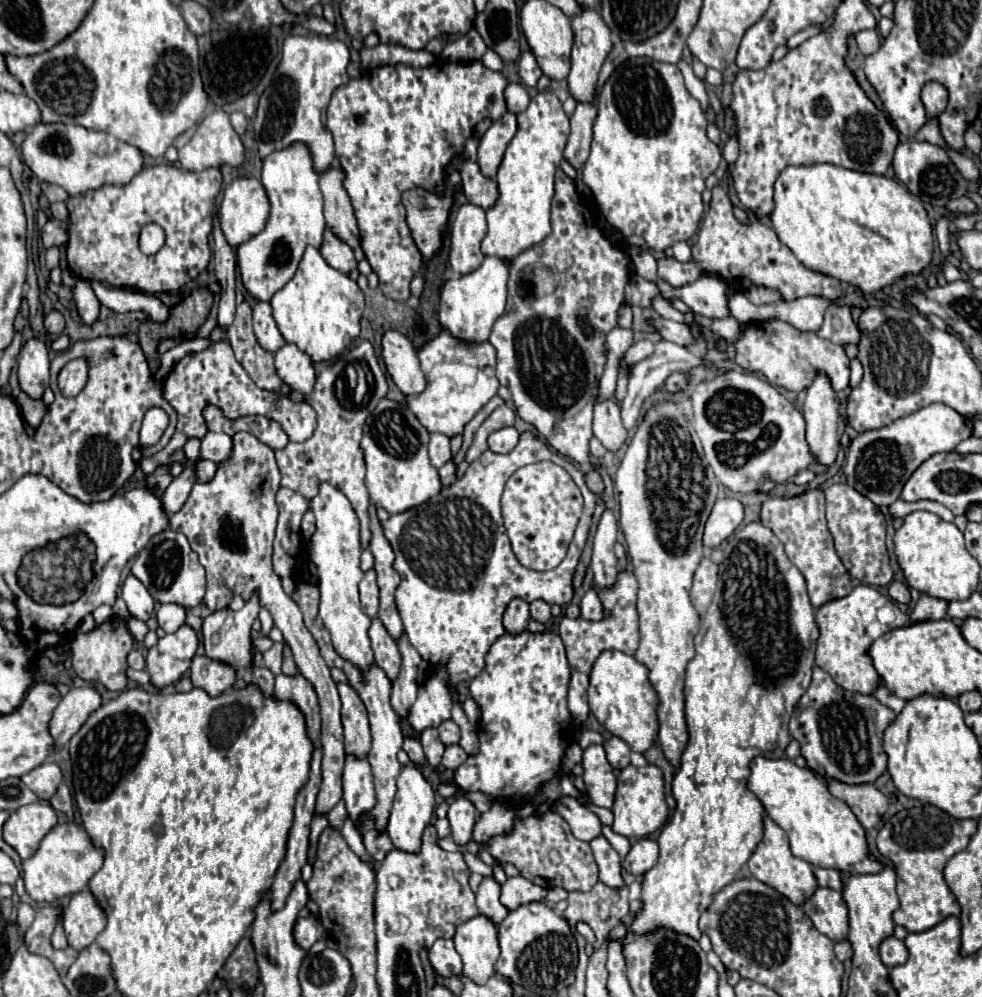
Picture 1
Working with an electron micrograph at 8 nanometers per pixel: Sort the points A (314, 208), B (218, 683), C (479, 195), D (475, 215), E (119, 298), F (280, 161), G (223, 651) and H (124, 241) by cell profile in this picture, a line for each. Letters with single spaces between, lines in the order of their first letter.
A F
B
C
D
E
G
H

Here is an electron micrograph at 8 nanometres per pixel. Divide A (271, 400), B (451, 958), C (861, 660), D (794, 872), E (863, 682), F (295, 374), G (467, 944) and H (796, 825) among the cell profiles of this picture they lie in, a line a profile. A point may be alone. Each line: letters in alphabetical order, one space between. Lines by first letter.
A
B
C E
D
F
G
H

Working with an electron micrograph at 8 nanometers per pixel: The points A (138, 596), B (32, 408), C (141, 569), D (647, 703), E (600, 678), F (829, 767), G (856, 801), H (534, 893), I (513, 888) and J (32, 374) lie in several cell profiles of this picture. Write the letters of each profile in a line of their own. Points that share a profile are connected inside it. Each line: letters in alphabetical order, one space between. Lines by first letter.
A
B
C
D E
F
G
H I
J

